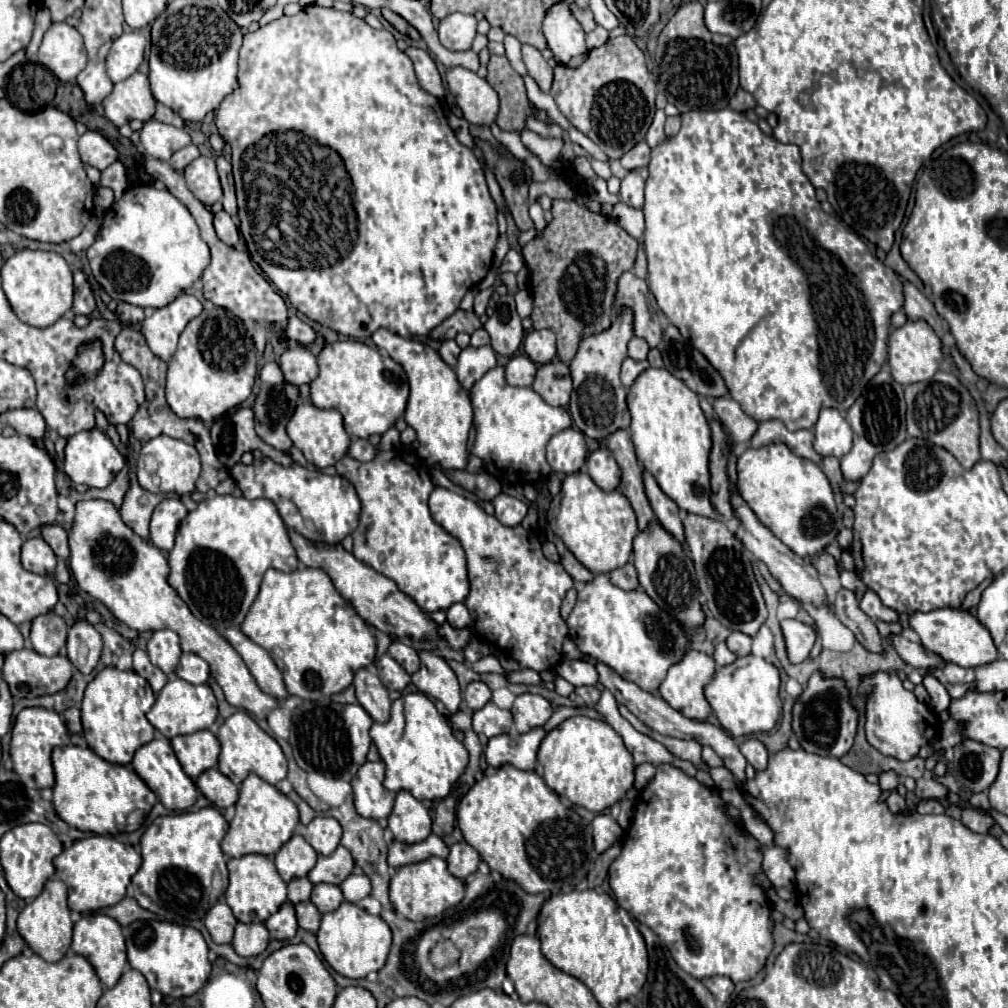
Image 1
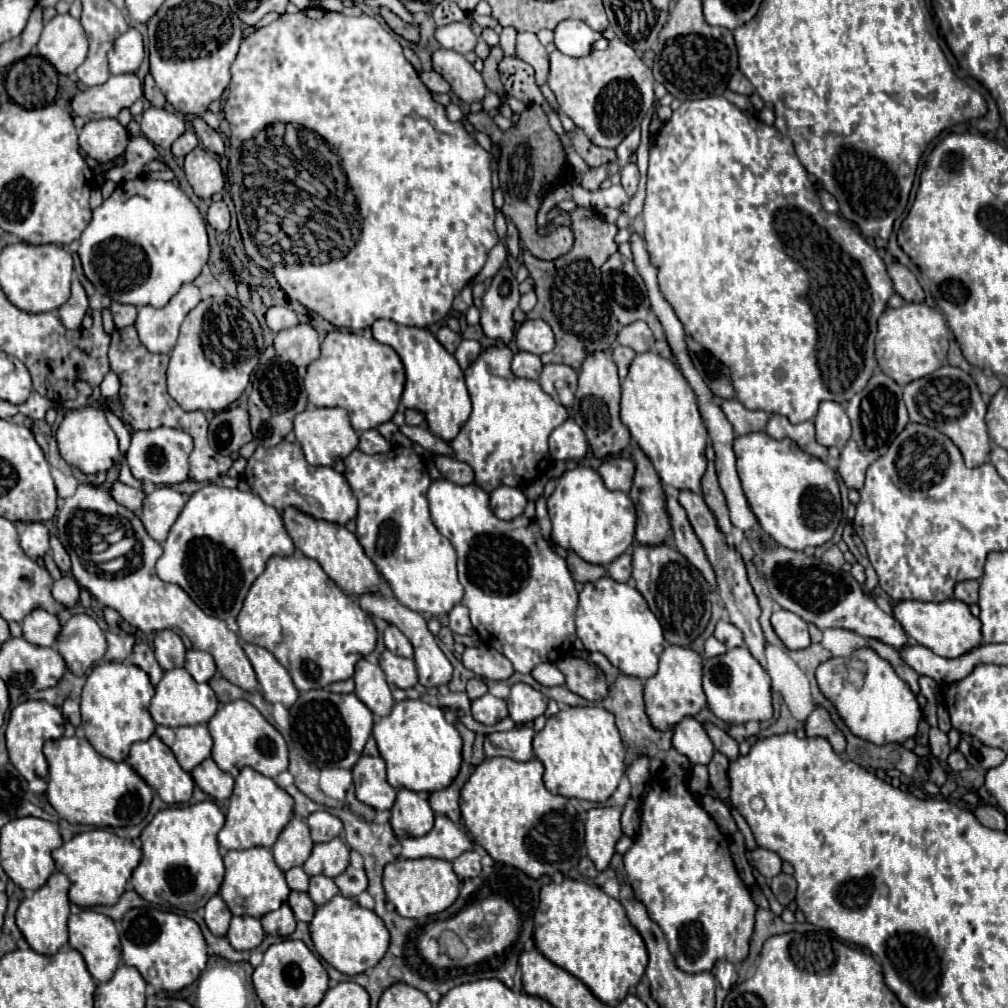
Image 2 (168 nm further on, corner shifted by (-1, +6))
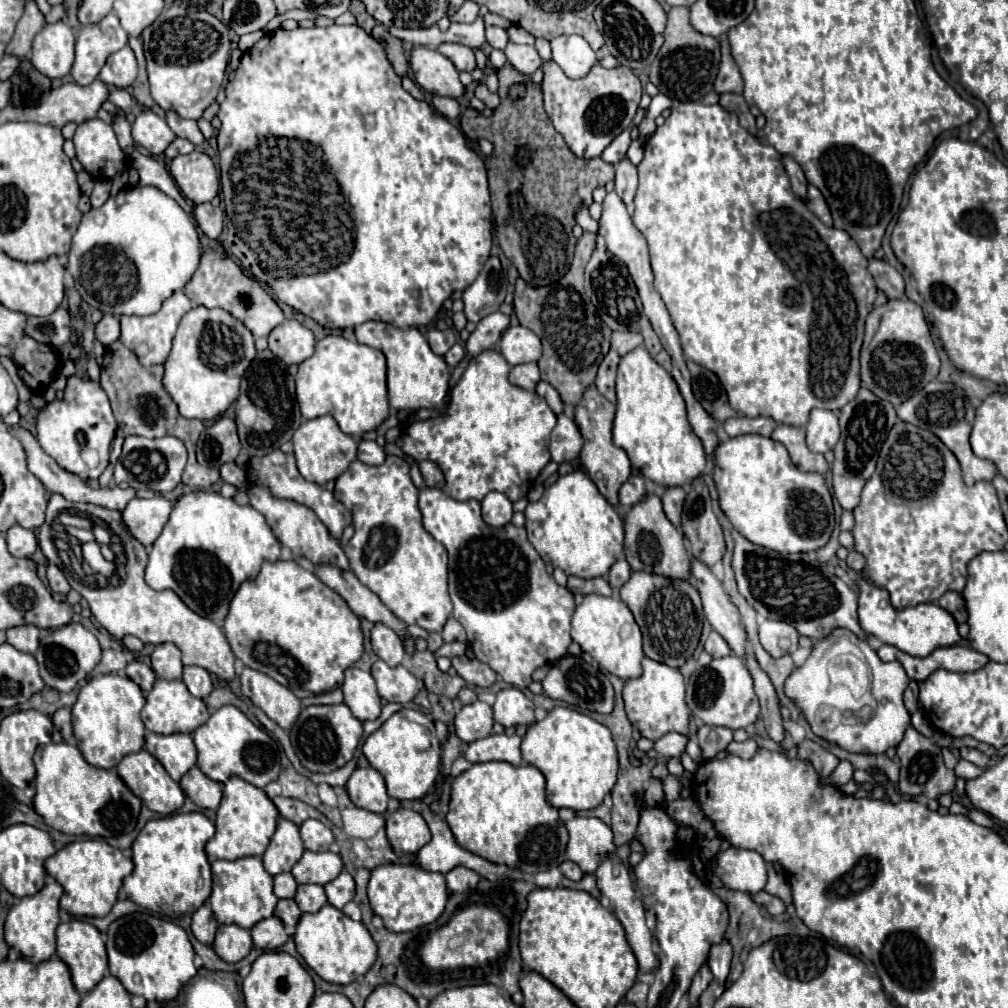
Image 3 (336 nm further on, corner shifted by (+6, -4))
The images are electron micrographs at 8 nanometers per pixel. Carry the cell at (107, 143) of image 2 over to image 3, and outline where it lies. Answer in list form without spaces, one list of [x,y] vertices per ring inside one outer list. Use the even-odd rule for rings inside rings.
[[[99,118],[77,126],[73,136],[77,160],[97,180],[109,180],[117,172],[129,168],[129,158],[121,152],[113,126]]]

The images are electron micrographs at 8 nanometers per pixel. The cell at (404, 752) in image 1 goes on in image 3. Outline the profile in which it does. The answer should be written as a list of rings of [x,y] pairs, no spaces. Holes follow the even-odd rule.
[[[403,708],[395,712],[379,730],[363,744],[363,754],[369,764],[383,776],[387,794],[399,802],[423,798],[437,782],[441,770],[441,744],[435,734],[435,724],[419,710]]]

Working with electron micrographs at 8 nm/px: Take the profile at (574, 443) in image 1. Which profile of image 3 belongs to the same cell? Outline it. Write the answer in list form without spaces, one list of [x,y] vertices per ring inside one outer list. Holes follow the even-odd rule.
[[[559,414],[557,426],[551,432],[551,444],[549,444],[551,460],[555,464],[573,462],[575,458],[579,458],[581,448],[583,448],[583,438],[579,434],[579,428],[567,414]]]

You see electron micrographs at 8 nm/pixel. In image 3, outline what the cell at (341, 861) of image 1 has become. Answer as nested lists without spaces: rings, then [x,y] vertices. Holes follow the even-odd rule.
[[[305,850],[303,858],[293,866],[291,874],[295,876],[297,884],[327,884],[341,874],[339,868],[339,854],[333,852],[309,852]]]

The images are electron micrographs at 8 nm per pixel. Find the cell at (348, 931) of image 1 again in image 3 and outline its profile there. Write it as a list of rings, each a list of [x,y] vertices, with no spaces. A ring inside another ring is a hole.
[[[325,904],[315,914],[303,914],[295,930],[295,946],[309,968],[313,968],[325,982],[351,984],[371,970],[377,960],[377,944],[363,922],[355,922],[331,904]]]

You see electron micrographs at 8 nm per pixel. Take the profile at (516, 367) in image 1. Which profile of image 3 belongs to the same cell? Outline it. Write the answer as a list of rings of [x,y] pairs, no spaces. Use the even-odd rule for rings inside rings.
[[[527,362],[527,364],[517,364],[511,368],[509,372],[509,382],[525,388],[525,390],[535,390],[537,382],[539,382],[539,368],[535,362]]]

